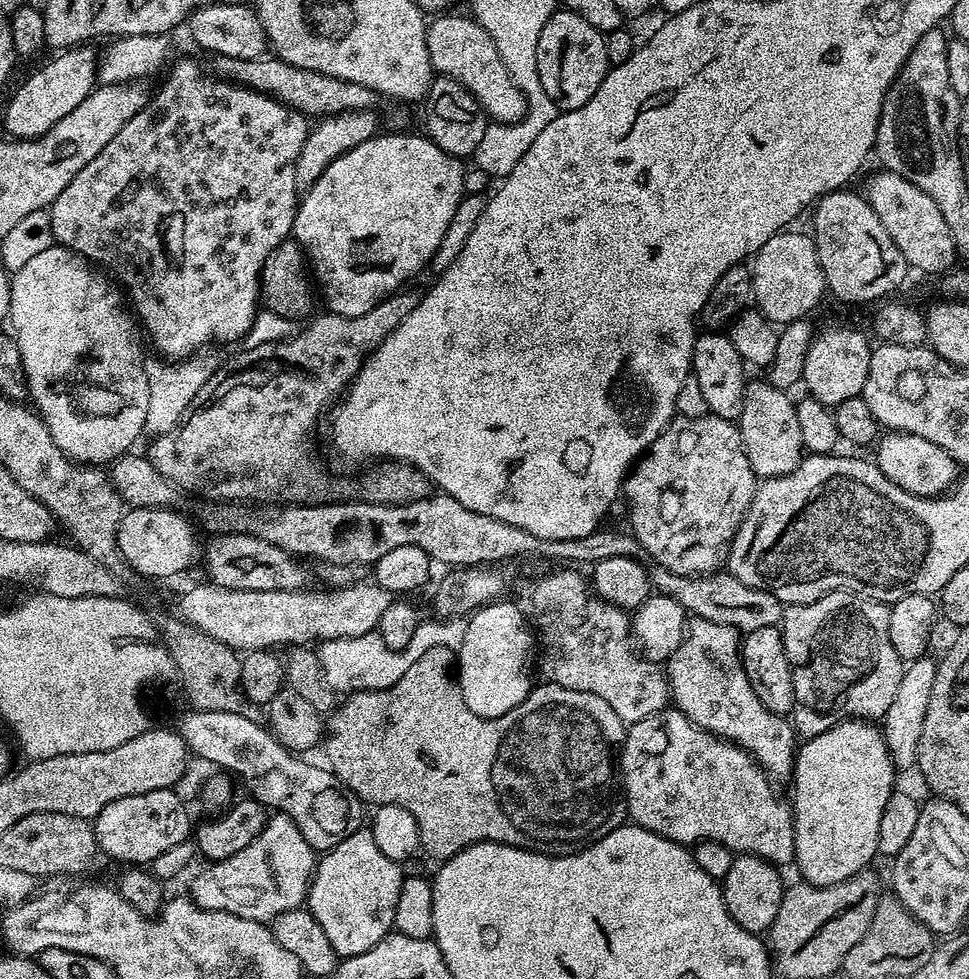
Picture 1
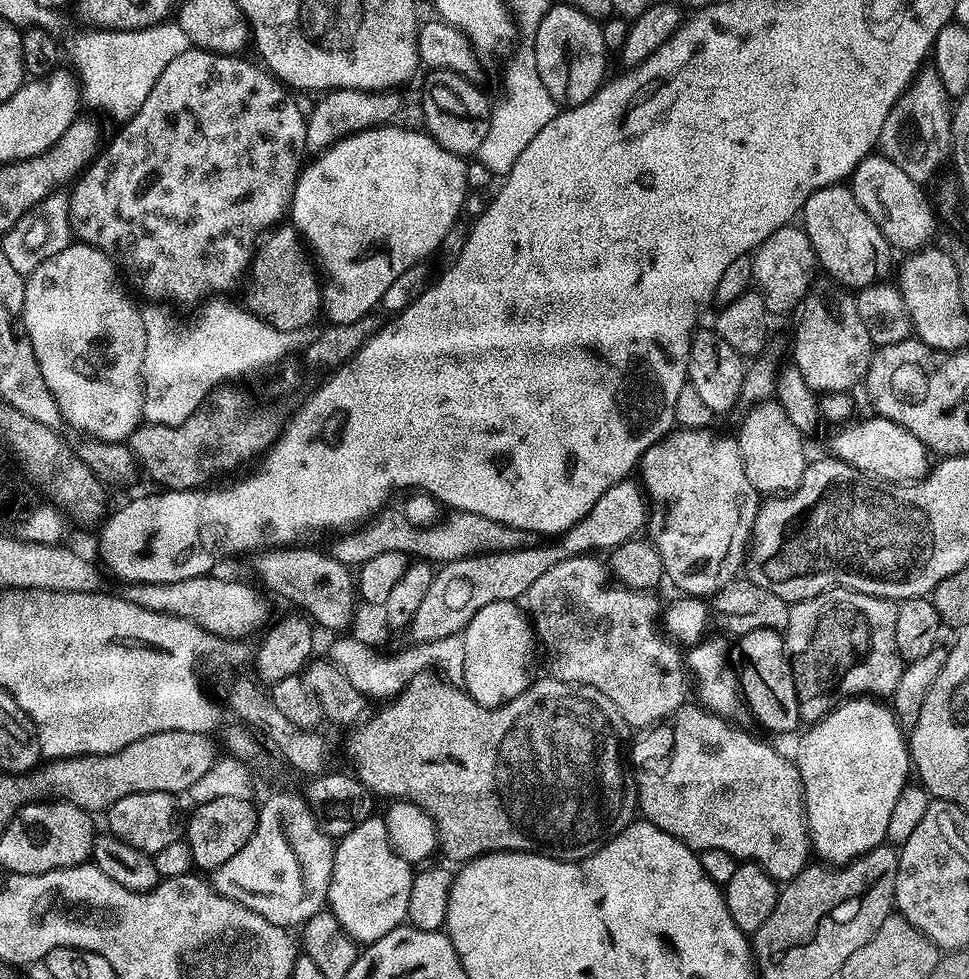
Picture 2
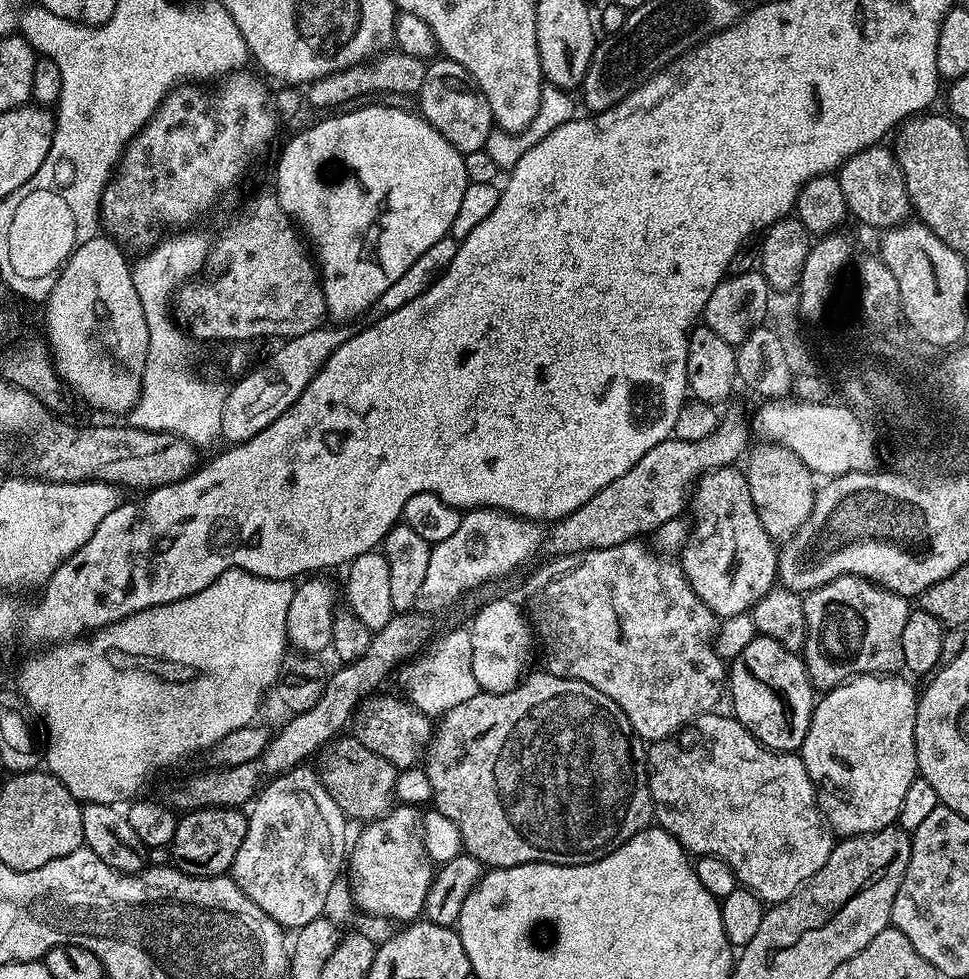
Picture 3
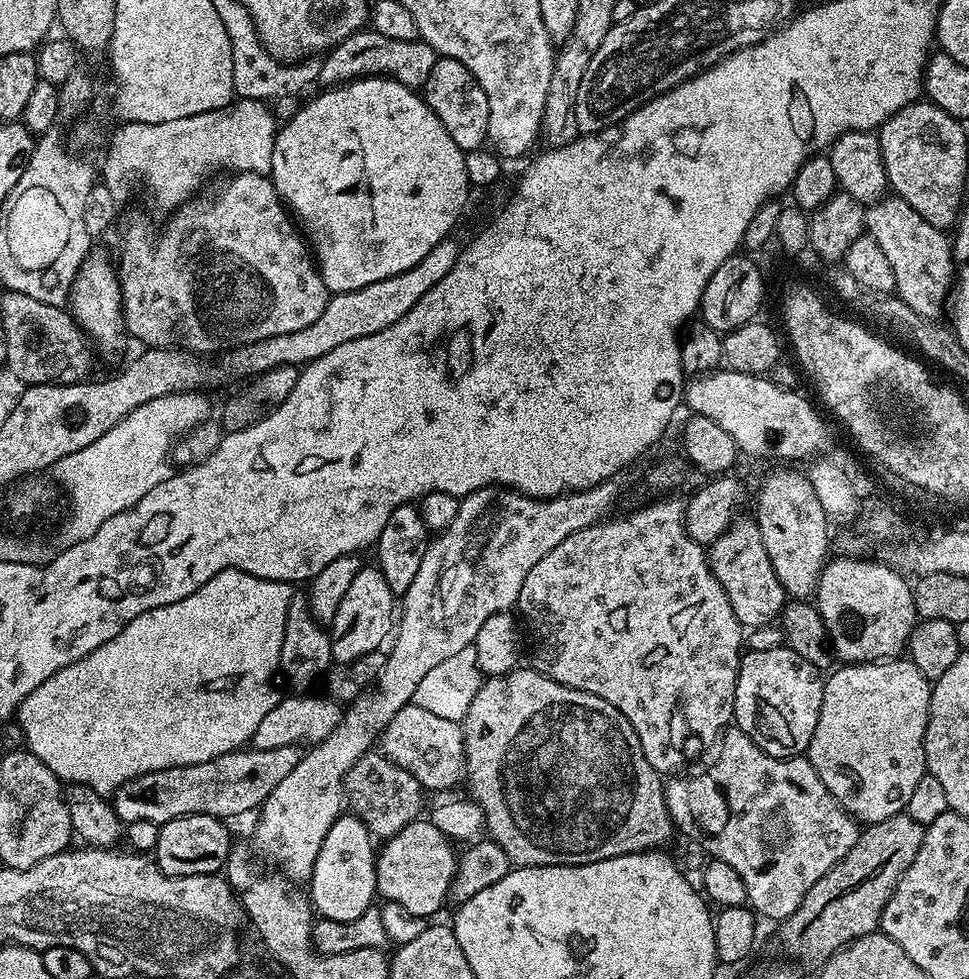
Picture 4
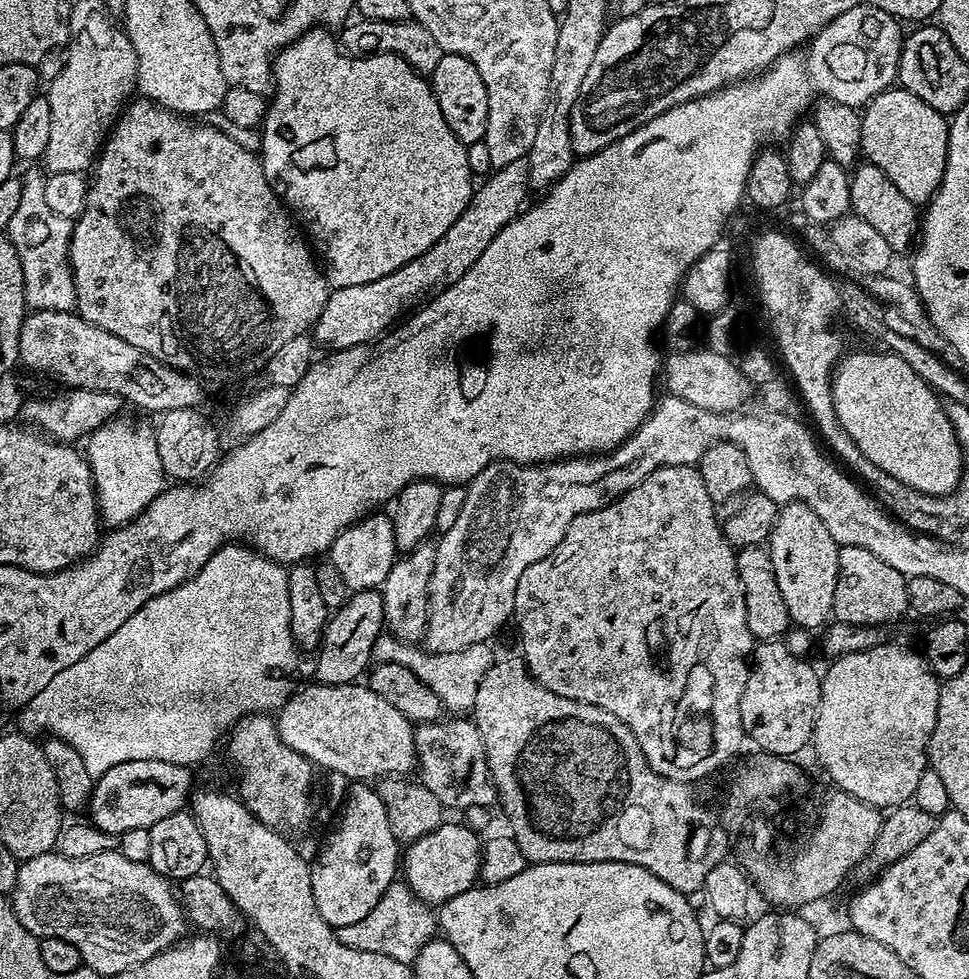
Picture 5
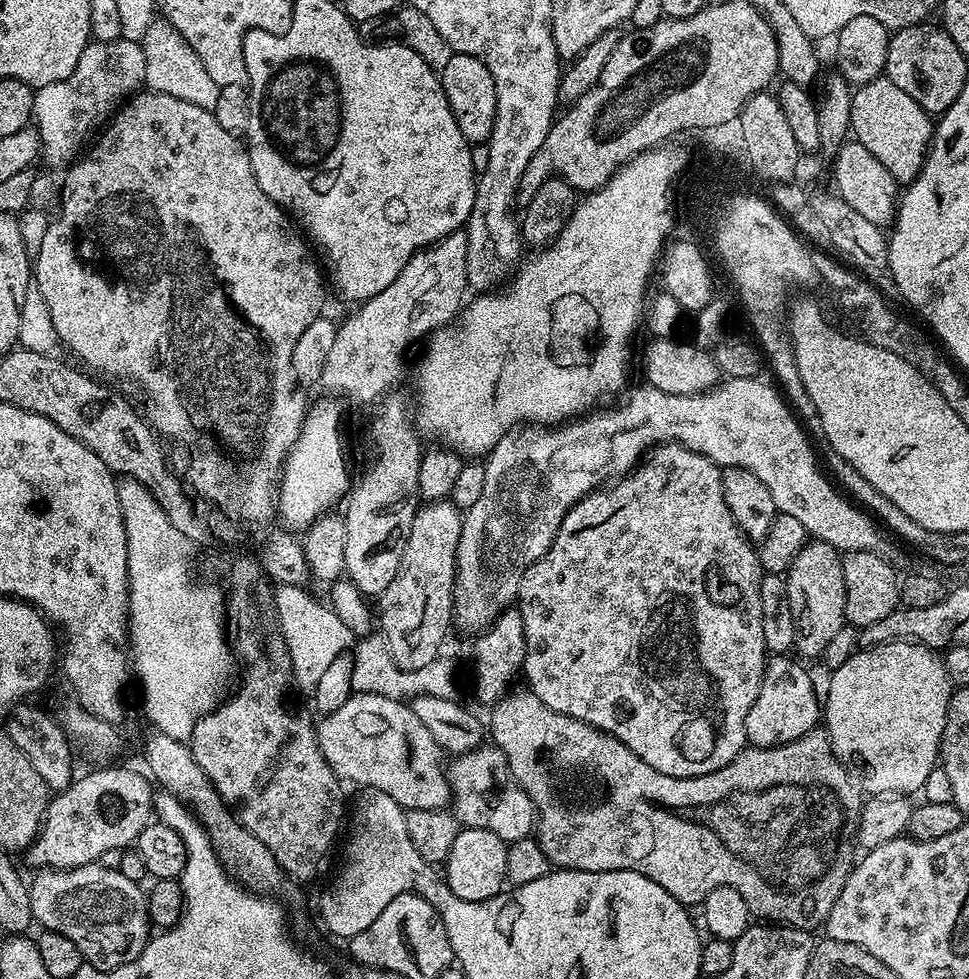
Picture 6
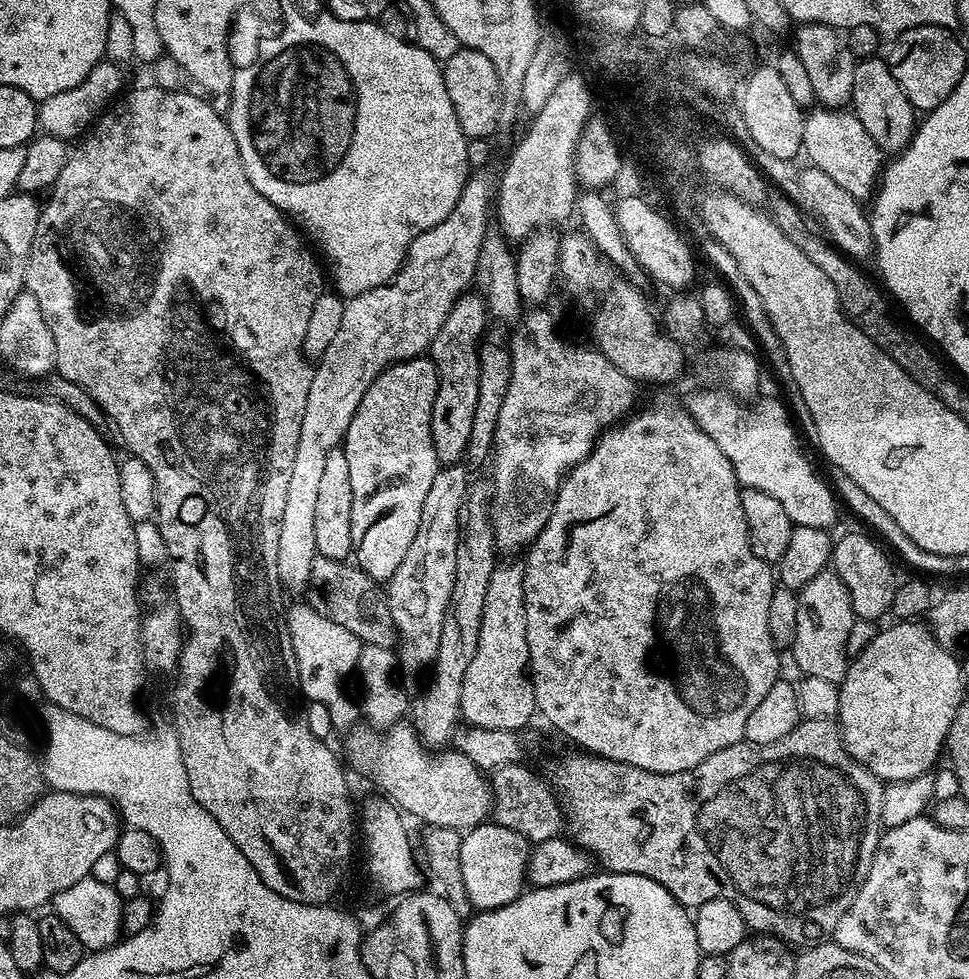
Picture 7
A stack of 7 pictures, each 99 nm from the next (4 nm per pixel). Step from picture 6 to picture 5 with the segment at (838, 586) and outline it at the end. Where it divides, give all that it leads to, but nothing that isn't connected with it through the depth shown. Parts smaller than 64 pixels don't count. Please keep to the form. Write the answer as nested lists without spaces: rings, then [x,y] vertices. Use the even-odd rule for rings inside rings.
[[[805,504],[783,505],[766,547],[774,562],[774,578],[778,578],[778,590],[782,590],[782,598],[786,601],[789,621],[797,628],[824,628],[833,615],[841,545],[837,544],[830,530],[826,530],[822,518]]]

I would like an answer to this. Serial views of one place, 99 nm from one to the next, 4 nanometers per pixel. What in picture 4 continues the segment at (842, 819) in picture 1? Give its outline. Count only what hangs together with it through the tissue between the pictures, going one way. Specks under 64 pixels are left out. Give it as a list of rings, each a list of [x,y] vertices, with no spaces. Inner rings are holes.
[[[893,658],[875,664],[844,664],[832,677],[827,677],[824,680],[824,697],[818,714],[818,726],[814,726],[814,738],[810,738],[806,758],[814,766],[818,778],[822,778],[826,790],[830,790],[830,794],[839,802],[840,807],[846,809],[861,825],[867,826],[874,822],[882,822],[886,818],[905,811],[910,802],[910,793],[914,791],[914,786],[918,786],[918,782],[926,775],[924,735],[926,734],[931,697],[932,684],[924,677],[922,670],[918,670],[918,666],[914,666],[912,661],[907,658]]]

